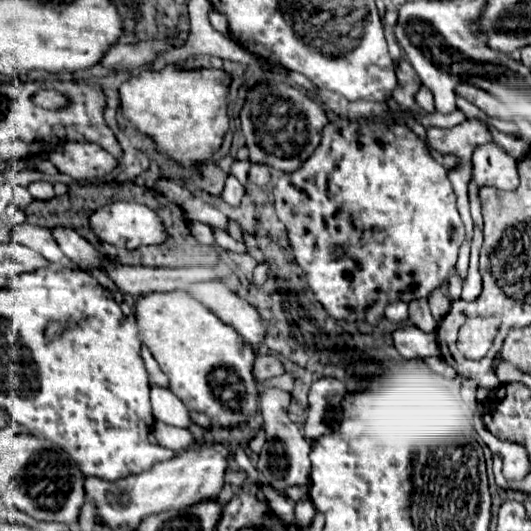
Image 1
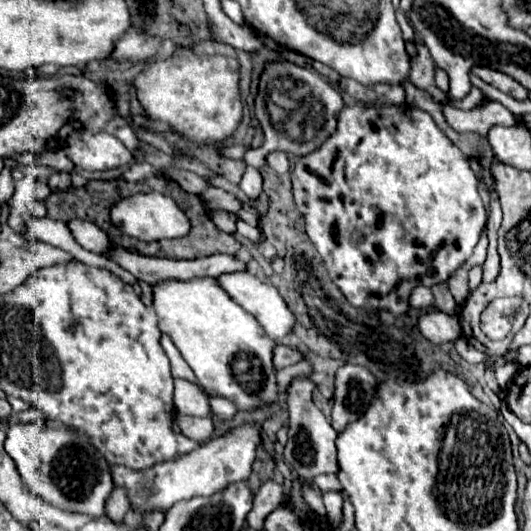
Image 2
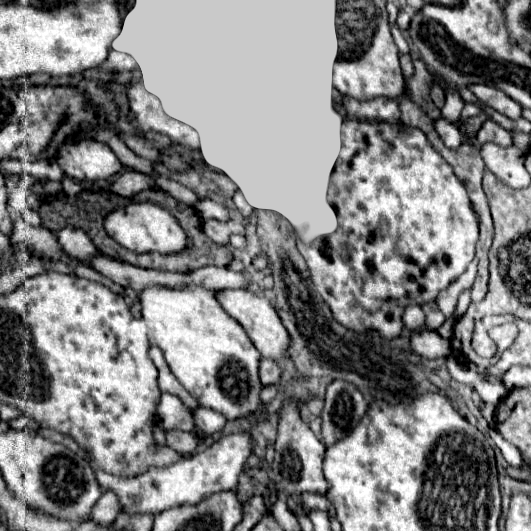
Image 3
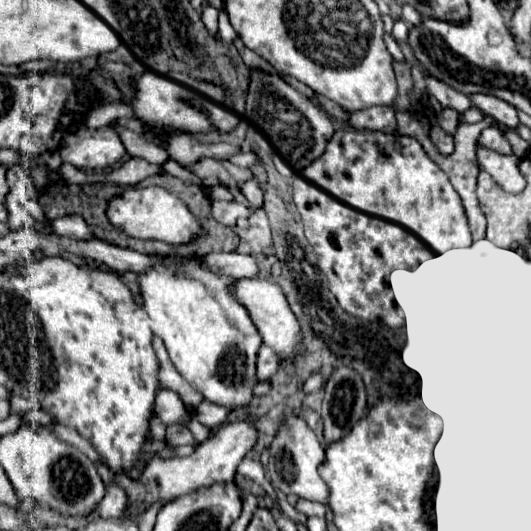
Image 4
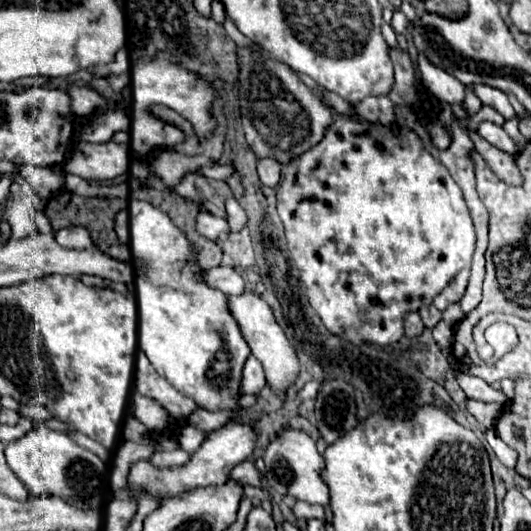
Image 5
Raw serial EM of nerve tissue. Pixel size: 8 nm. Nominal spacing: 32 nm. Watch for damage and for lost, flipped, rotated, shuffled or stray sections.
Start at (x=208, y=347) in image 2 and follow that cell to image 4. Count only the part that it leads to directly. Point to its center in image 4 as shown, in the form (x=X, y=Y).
(x=209, y=340)

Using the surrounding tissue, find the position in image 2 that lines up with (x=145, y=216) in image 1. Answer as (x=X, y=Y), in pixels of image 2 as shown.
(x=164, y=206)

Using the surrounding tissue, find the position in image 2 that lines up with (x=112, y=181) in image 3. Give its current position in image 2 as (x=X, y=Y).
(x=119, y=171)

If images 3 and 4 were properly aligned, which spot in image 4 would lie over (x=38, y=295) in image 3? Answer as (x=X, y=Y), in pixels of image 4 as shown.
(x=43, y=279)

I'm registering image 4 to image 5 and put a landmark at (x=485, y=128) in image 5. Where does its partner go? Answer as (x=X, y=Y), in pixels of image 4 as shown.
(x=487, y=135)

